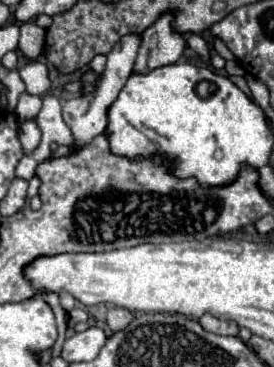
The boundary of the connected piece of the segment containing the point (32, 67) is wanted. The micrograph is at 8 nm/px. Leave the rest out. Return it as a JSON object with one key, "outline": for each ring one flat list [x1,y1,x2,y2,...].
{"outline":[[32,61,32,63,26,63,22,69,20,69,20,75,26,83,26,91,30,95,44,95,48,89,50,89,50,79,48,79,48,69,44,63,38,63,38,61]]}

